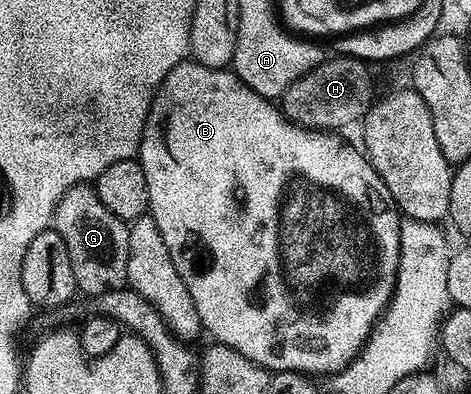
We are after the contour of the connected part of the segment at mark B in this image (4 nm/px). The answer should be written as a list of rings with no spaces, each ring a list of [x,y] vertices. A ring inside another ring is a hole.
[[[192,60],[181,62],[163,80],[149,109],[145,131],[141,133],[139,161],[147,176],[148,214],[155,220],[159,232],[163,232],[163,244],[167,244],[167,252],[171,252],[171,260],[179,276],[183,276],[191,300],[195,300],[204,333],[210,334],[213,337],[210,339],[220,345],[235,348],[235,352],[270,372],[296,370],[298,374],[332,376],[344,370],[360,354],[395,288],[402,215],[368,157],[358,147],[357,151],[353,146],[345,146],[341,137],[337,132],[314,130],[289,121],[270,99],[247,88],[232,69],[212,70]]]

